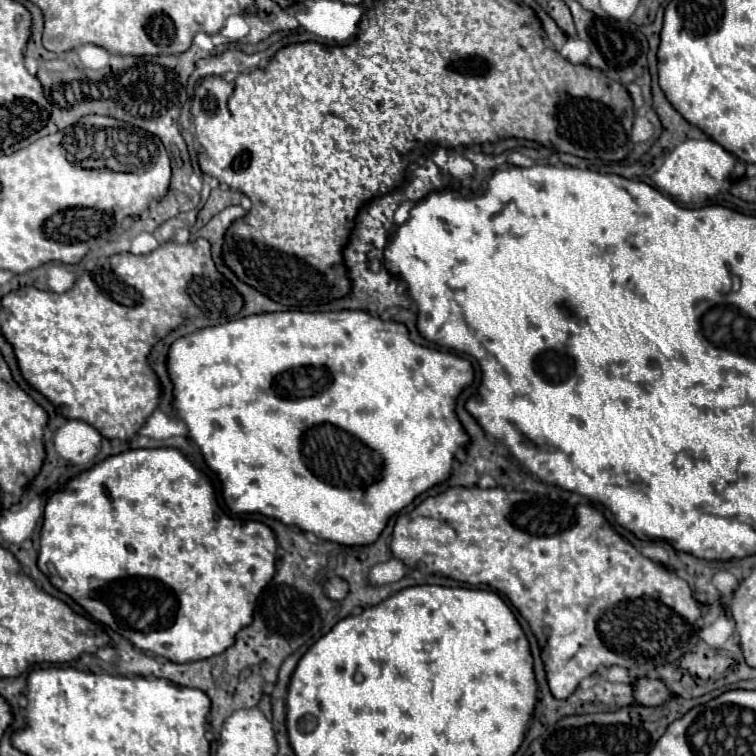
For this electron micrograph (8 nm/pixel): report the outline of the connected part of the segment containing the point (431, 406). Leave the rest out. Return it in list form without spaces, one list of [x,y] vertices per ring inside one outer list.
[[[284,311],[250,315],[224,325],[206,327],[172,343],[168,351],[168,373],[174,383],[176,413],[188,425],[190,437],[200,447],[208,467],[222,481],[222,497],[232,513],[262,513],[286,525],[296,525],[302,531],[316,533],[320,539],[334,541],[346,547],[372,545],[386,529],[392,515],[402,511],[424,491],[450,479],[456,453],[470,445],[470,435],[464,431],[462,421],[456,415],[456,399],[462,389],[466,389],[474,381],[472,363],[460,355],[422,347],[410,339],[404,323],[382,321],[380,317],[366,315],[366,311]]]

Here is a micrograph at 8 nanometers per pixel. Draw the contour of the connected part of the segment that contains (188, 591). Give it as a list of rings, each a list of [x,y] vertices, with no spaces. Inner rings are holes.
[[[160,447],[160,449],[132,449],[120,455],[108,457],[102,463],[94,465],[92,469],[80,473],[62,491],[54,493],[44,509],[38,567],[42,573],[50,577],[54,587],[70,595],[94,619],[106,623],[110,629],[130,639],[138,649],[142,651],[150,649],[158,657],[170,659],[174,663],[188,663],[188,661],[198,661],[198,659],[208,659],[212,655],[220,655],[222,651],[234,645],[236,633],[252,623],[256,599],[276,573],[276,551],[278,551],[276,535],[272,533],[268,525],[260,521],[236,521],[228,517],[216,501],[216,489],[212,481],[202,471],[198,471],[178,449]]]

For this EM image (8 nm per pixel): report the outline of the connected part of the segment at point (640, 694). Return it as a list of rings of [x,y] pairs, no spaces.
[[[644,677],[634,683],[634,697],[640,705],[662,705],[674,697],[674,693],[656,677]]]

